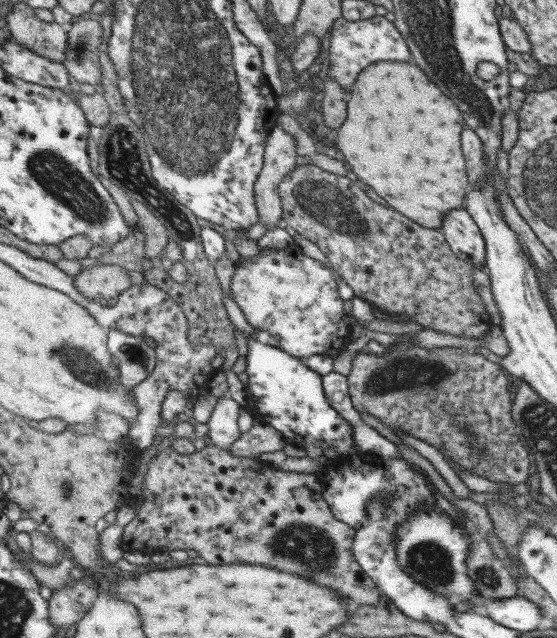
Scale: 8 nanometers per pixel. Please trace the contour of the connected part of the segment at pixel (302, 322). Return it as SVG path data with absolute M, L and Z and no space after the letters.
M295 242L287 249L263 252L265 254L258 254L253 260L234 257L231 292L248 323L276 338L279 348L292 357L336 357L350 342L353 316L345 314L334 270L305 255Z

